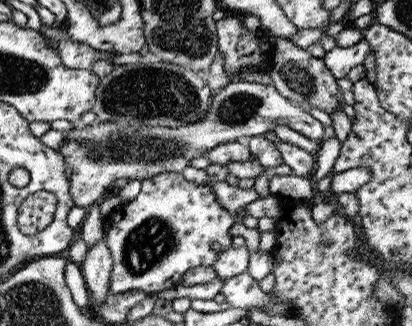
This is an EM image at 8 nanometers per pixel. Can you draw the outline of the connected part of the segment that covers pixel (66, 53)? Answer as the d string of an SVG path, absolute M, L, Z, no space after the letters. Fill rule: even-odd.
M43 25L40 30L44 37L57 41L58 58L66 69L89 69L92 68L97 59L103 59L111 63L113 54L93 51L87 46L72 42L72 39L67 37L66 29L55 29L54 26L47 27Z

